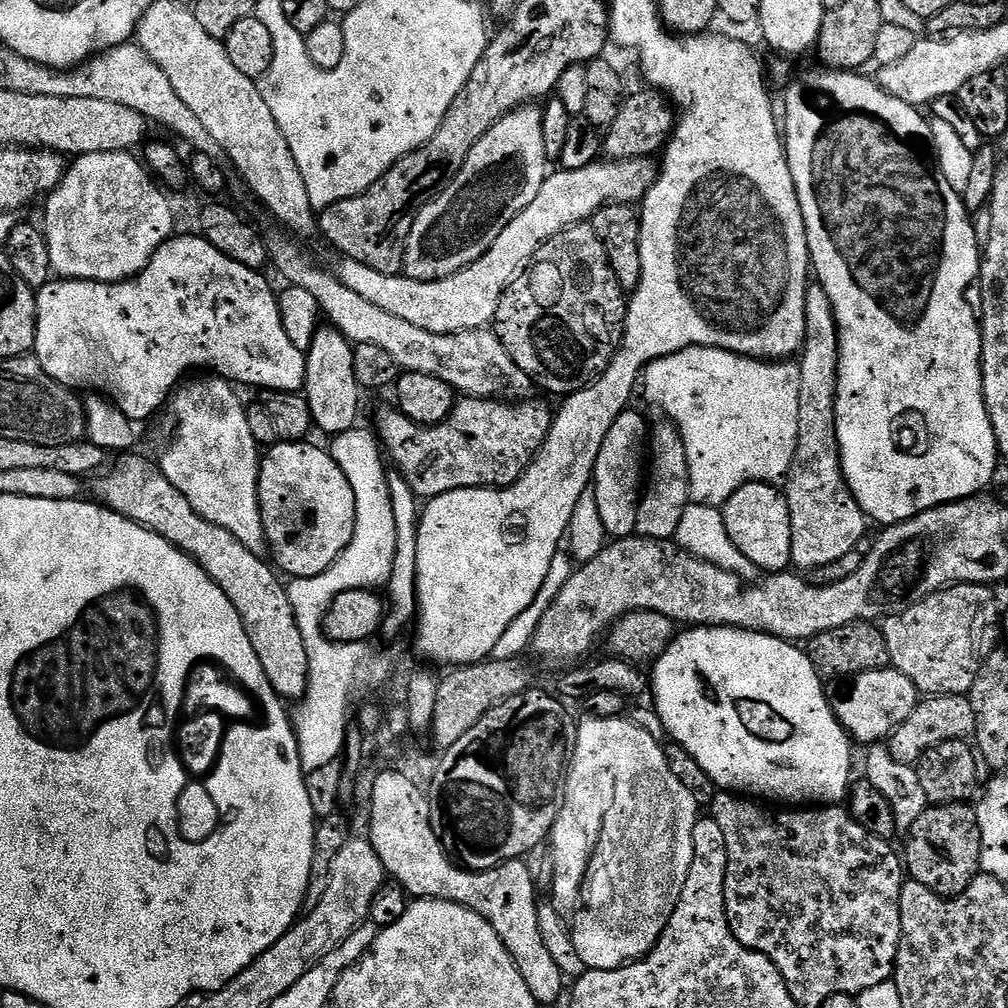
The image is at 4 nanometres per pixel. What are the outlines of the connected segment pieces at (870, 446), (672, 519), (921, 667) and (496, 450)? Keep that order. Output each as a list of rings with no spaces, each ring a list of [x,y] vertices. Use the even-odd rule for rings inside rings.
[[[816,66],[813,72],[804,72],[796,81],[793,79],[787,85],[784,92],[784,116],[782,112],[782,136],[784,141],[784,151],[788,158],[790,174],[794,178],[794,186],[798,190],[798,202],[802,206],[802,218],[806,222],[806,238],[808,239],[808,255],[811,267],[814,269],[814,276],[820,279],[820,284],[824,287],[824,296],[828,299],[827,307],[836,320],[836,335],[838,337],[838,355],[836,357],[836,441],[840,447],[840,468],[844,473],[844,480],[848,484],[852,497],[858,502],[858,506],[869,521],[877,520],[880,526],[891,526],[900,524],[904,520],[909,520],[931,508],[937,508],[943,504],[952,504],[955,500],[971,500],[974,496],[979,496],[985,491],[984,488],[996,476],[996,464],[1000,451],[996,445],[996,435],[994,426],[988,417],[988,407],[984,401],[984,375],[980,373],[980,351],[982,342],[980,341],[980,321],[975,307],[968,305],[968,300],[964,295],[968,292],[968,287],[977,283],[980,274],[980,262],[982,259],[982,240],[976,237],[976,228],[972,225],[973,218],[961,200],[961,193],[950,190],[950,182],[942,178],[942,170],[936,161],[936,148],[932,145],[932,126],[926,119],[919,107],[902,102],[894,98],[890,93],[884,91],[875,79],[867,80],[860,76],[859,71],[838,72],[829,70],[823,66]]]
[[[663,422],[650,432],[650,467],[646,472],[646,487],[643,489],[638,506],[638,522],[635,535],[645,536],[651,540],[672,540],[678,530],[678,522],[682,522],[682,514],[691,501],[690,470],[686,458],[686,446],[680,437],[680,430],[671,422]]]
[[[954,584],[887,617],[882,631],[891,667],[906,674],[925,697],[965,695],[1000,636],[1000,608],[992,592],[986,584]]]
[[[460,398],[457,399],[456,405],[452,407],[452,413],[446,417],[440,424],[425,426],[416,424],[410,418],[406,418],[400,409],[395,406],[389,408],[380,408],[376,412],[376,424],[374,423],[375,431],[378,433],[378,439],[382,445],[383,451],[386,453],[387,459],[394,463],[395,471],[400,472],[406,478],[406,482],[410,486],[410,490],[417,498],[431,498],[441,496],[447,492],[454,490],[462,490],[463,488],[509,488],[518,477],[528,468],[529,462],[535,458],[536,452],[544,444],[546,434],[552,425],[553,409],[547,408],[542,401],[537,398],[529,398],[523,402],[509,402],[504,398]]]

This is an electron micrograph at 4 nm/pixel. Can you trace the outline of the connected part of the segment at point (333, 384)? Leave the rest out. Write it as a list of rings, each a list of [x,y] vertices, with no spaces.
[[[331,326],[317,327],[312,344],[308,347],[306,359],[306,380],[303,393],[310,402],[312,423],[321,428],[328,438],[357,427],[360,416],[360,383],[354,378],[353,345],[344,335]]]

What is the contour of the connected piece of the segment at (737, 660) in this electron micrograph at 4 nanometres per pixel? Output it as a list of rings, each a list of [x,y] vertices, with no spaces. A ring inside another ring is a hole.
[[[692,626],[687,630],[681,631],[673,636],[670,646],[661,656],[651,665],[650,671],[650,696],[652,692],[652,700],[656,703],[656,712],[660,715],[660,724],[669,732],[671,743],[681,744],[686,750],[686,754],[690,754],[698,762],[698,766],[702,766],[702,770],[706,770],[706,774],[710,774],[710,778],[716,783],[717,789],[733,794],[743,794],[748,798],[759,798],[764,802],[772,802],[768,800],[781,800],[781,805],[784,806],[836,806],[847,797],[850,791],[850,785],[853,783],[854,775],[852,776],[852,748],[854,749],[853,741],[850,739],[844,727],[838,722],[838,718],[832,712],[829,693],[824,693],[825,681],[822,679],[815,666],[810,662],[807,651],[803,647],[797,646],[795,643],[787,640],[781,640],[779,636],[770,636],[766,632],[754,632],[746,628],[705,628],[703,626]]]

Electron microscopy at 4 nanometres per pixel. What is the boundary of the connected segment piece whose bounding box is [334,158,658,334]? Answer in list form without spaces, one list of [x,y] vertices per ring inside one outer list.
[[[652,158],[608,160],[573,172],[553,171],[545,180],[542,190],[538,190],[538,198],[534,198],[534,202],[530,202],[530,206],[519,212],[510,226],[506,226],[506,230],[494,238],[494,246],[490,246],[490,250],[486,250],[478,262],[466,266],[450,278],[434,282],[411,280],[403,274],[391,276],[370,270],[370,266],[347,258],[339,261],[341,264],[334,268],[334,272],[342,283],[350,286],[350,290],[362,294],[366,302],[374,302],[374,306],[386,310],[386,314],[394,314],[402,318],[402,322],[418,326],[418,330],[426,330],[430,334],[448,334],[488,328],[495,321],[504,291],[528,269],[532,257],[548,239],[574,224],[591,221],[592,215],[605,204],[639,205],[654,186],[657,175],[658,164]]]

